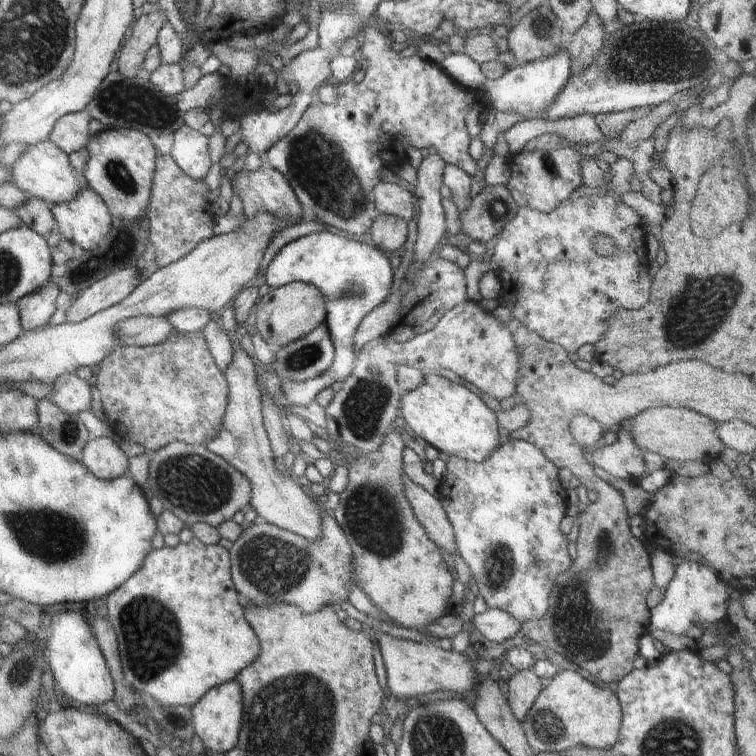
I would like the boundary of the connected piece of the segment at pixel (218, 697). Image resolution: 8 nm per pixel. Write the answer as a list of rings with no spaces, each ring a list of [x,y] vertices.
[[[234,678],[208,692],[191,708],[195,735],[205,744],[208,752],[227,753],[236,746],[241,724],[243,723],[243,692]]]

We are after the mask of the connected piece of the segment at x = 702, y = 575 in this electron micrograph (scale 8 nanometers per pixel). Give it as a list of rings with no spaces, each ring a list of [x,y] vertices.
[[[684,559],[676,566],[663,600],[650,611],[650,628],[651,631],[660,629],[684,634],[696,640],[703,636],[702,624],[716,625],[726,619],[728,605],[729,594],[724,580],[702,563]]]

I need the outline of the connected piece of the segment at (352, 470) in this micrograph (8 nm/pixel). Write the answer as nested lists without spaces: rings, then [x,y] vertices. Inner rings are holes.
[[[392,427],[375,451],[357,454],[347,463],[348,484],[335,508],[336,522],[341,526],[350,543],[353,556],[354,578],[363,593],[372,599],[398,626],[426,628],[441,616],[452,612],[448,603],[452,595],[454,575],[448,570],[439,546],[432,542],[424,527],[418,522],[411,502],[403,487],[403,452],[406,448],[402,436]]]

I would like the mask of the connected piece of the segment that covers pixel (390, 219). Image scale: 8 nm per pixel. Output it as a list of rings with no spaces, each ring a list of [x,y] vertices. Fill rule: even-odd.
[[[380,213],[372,223],[372,240],[382,250],[398,250],[407,239],[407,221],[403,218]]]

